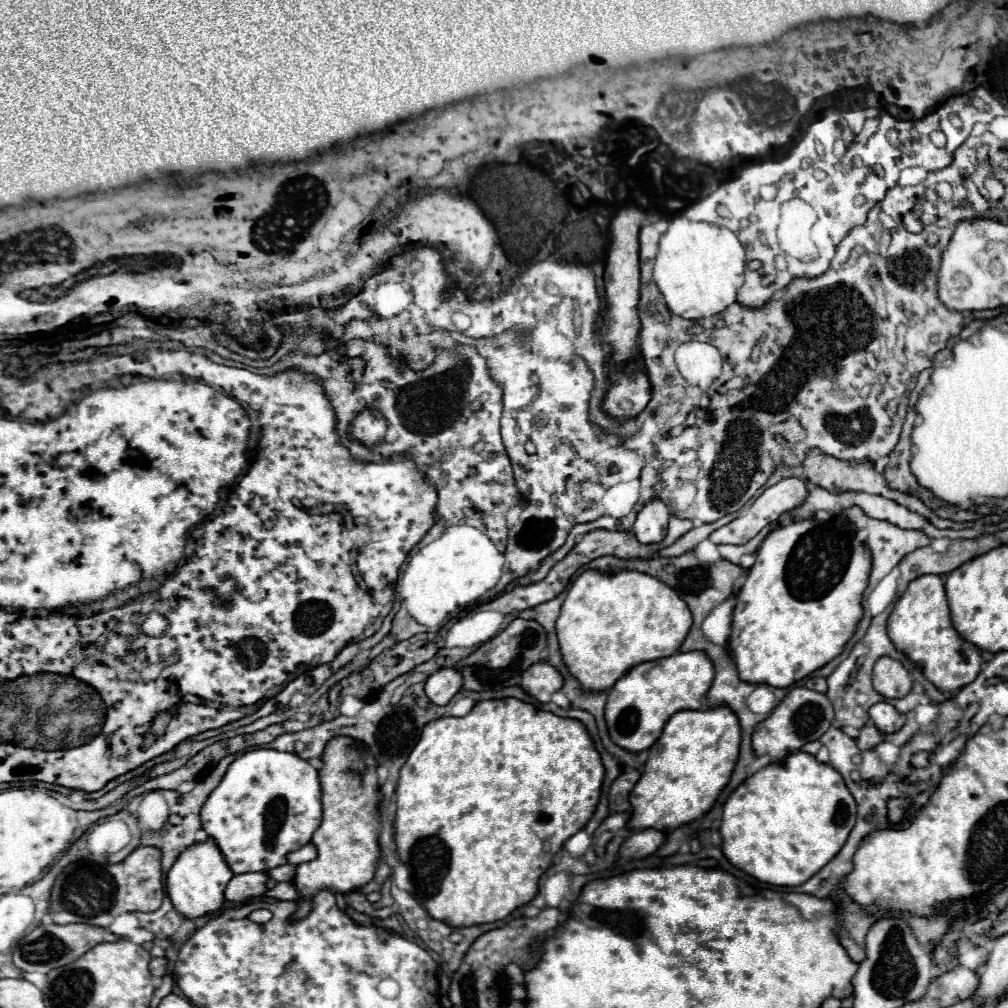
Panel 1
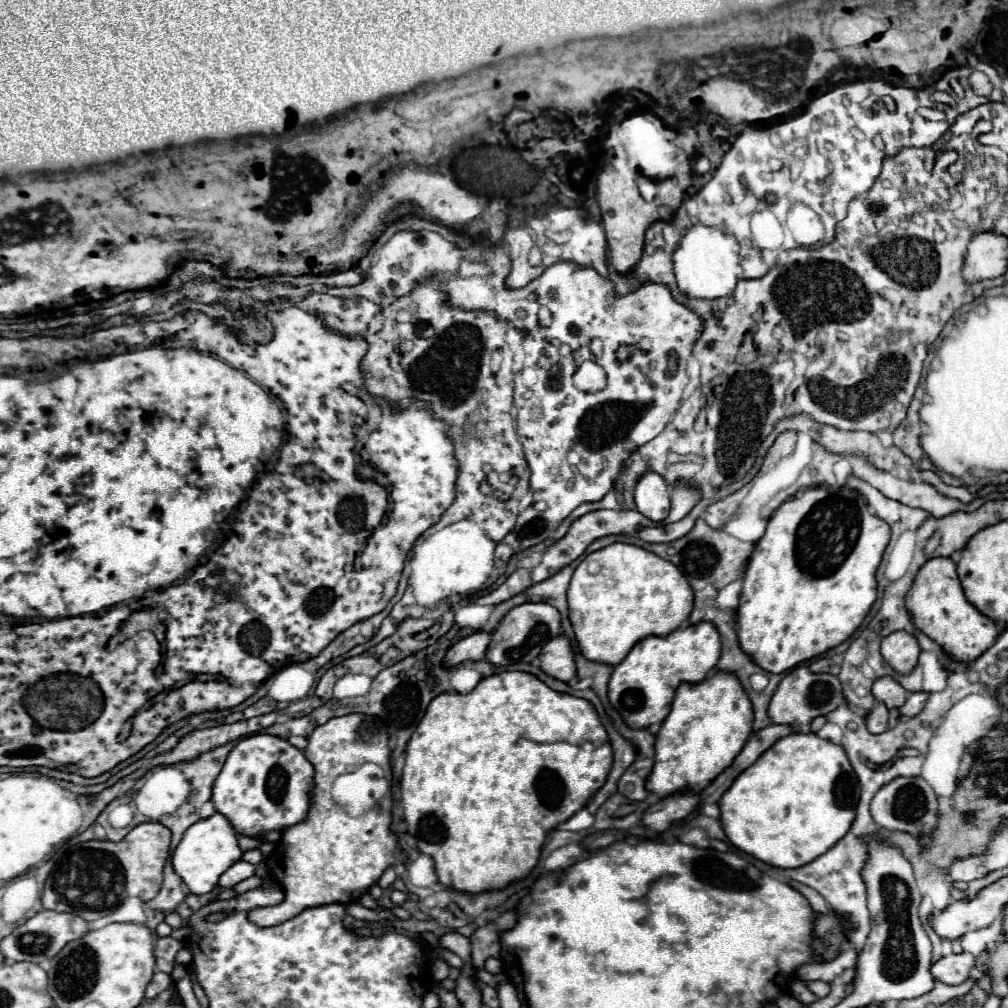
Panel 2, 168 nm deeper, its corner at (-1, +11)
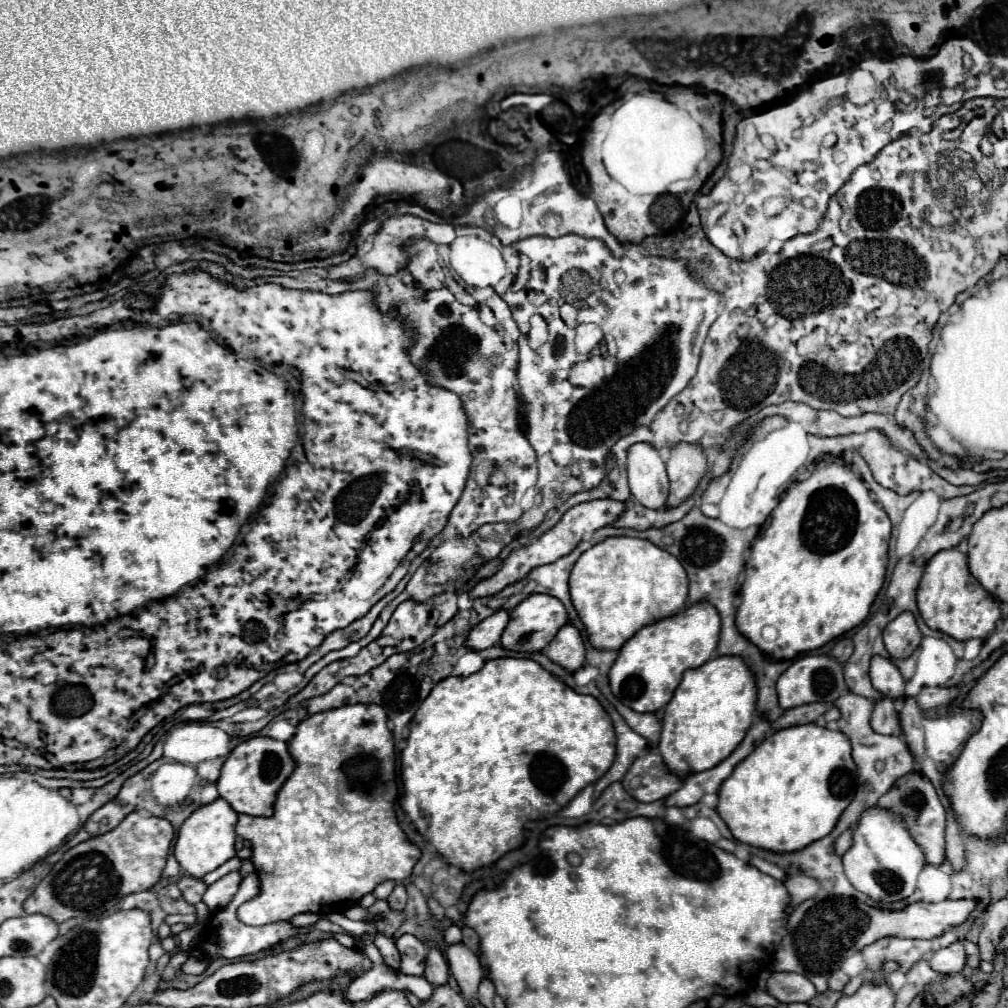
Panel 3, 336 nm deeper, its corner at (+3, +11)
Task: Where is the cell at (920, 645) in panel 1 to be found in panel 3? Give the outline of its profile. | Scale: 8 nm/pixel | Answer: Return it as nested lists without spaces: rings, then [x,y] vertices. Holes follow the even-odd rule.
[[[945,549],[933,555],[923,571],[923,577],[917,587],[917,607],[923,621],[957,641],[969,639],[985,639],[993,633],[997,621],[1001,619],[999,601],[985,593],[985,589],[971,577],[967,569],[967,555],[959,553],[957,549]]]

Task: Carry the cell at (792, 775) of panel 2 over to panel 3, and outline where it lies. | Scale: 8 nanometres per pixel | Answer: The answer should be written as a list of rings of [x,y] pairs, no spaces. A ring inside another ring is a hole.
[[[807,723],[769,733],[723,781],[717,813],[737,841],[773,853],[793,853],[835,829],[855,789],[857,769],[851,759],[849,739],[841,737],[839,731]]]

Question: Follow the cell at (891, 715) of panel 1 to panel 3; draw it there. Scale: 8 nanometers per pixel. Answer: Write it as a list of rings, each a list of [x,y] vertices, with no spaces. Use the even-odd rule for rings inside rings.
[[[875,655],[873,661],[871,661],[869,677],[871,677],[871,685],[883,697],[889,697],[889,699],[901,699],[901,697],[905,697],[905,693],[903,693],[905,681],[903,681],[899,669],[889,659],[883,659],[883,657]]]

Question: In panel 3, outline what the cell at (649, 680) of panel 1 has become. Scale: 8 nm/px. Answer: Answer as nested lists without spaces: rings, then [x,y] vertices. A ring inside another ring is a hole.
[[[707,601],[691,605],[653,625],[645,625],[619,649],[619,655],[609,671],[613,695],[637,713],[657,713],[673,697],[683,673],[705,665],[715,655],[719,631],[721,621],[717,617],[717,609],[713,609]]]

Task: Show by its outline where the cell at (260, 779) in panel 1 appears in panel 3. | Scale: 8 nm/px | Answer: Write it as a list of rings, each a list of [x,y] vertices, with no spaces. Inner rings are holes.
[[[261,735],[245,739],[229,753],[227,761],[221,767],[221,775],[217,779],[219,797],[225,799],[239,815],[271,817],[277,793],[283,787],[283,783],[291,777],[295,767],[297,765],[289,755],[287,743]]]

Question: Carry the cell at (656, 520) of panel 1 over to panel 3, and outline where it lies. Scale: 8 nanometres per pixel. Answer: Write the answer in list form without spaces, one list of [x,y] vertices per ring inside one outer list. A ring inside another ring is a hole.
[[[635,443],[627,457],[627,475],[631,495],[647,509],[661,509],[667,503],[669,481],[665,463],[657,449],[645,443]]]

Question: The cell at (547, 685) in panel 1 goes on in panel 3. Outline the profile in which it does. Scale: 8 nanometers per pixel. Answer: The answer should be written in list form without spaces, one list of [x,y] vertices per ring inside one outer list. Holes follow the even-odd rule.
[[[565,625],[559,629],[557,637],[543,649],[543,653],[557,665],[567,671],[577,671],[583,667],[585,659],[585,645],[581,633],[573,625]]]

